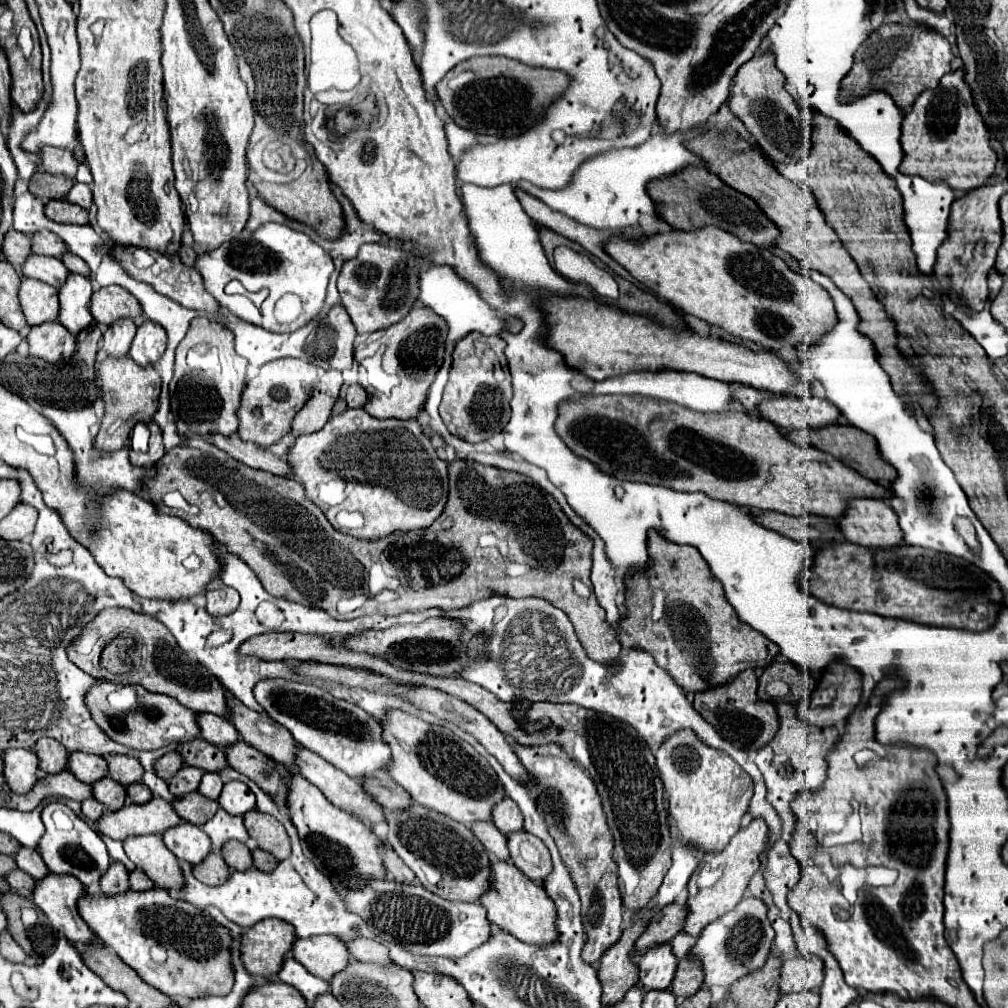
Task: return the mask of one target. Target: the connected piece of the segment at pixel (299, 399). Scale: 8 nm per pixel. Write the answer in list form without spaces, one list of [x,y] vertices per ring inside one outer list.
[[[282,358],[282,360],[264,364],[260,368],[260,374],[248,382],[248,386],[242,394],[242,406],[238,410],[238,418],[240,418],[238,436],[242,440],[254,442],[262,448],[272,446],[284,434],[290,432],[292,418],[308,402],[316,384],[318,384],[316,366],[312,366],[306,360]]]

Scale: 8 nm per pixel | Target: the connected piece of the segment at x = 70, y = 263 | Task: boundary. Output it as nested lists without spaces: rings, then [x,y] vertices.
[[[64,252],[60,260],[64,262],[64,266],[66,266],[66,268],[68,268],[70,272],[76,272],[76,274],[84,274],[86,278],[90,276],[90,270],[86,268],[86,262],[84,262],[82,258],[78,258],[76,254],[70,254],[70,252]]]

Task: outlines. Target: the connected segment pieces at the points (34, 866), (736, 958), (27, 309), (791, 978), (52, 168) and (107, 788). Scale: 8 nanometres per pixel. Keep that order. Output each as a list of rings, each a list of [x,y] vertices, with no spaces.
[[[20,846],[20,848],[16,850],[14,860],[16,860],[16,866],[18,866],[18,868],[22,868],[24,872],[28,872],[28,874],[34,876],[36,880],[40,880],[40,878],[44,878],[44,876],[48,874],[46,864],[42,862],[42,858],[40,858],[40,854],[38,854],[36,850],[30,850],[30,848]]]
[[[746,896],[732,912],[710,922],[698,936],[696,944],[690,948],[690,956],[698,958],[704,970],[706,986],[732,986],[738,978],[764,966],[768,954],[774,946],[774,928],[766,918],[766,906],[758,898]]]
[[[22,278],[18,298],[28,326],[58,318],[58,290],[50,288],[48,284],[32,278]]]
[[[796,956],[790,960],[782,960],[778,990],[780,994],[818,992],[822,978],[824,978],[824,972],[822,972],[820,958]]]
[[[40,146],[40,164],[48,174],[64,174],[74,178],[78,170],[78,162],[68,148]]]
[[[100,778],[92,784],[94,798],[106,806],[106,810],[118,810],[122,804],[126,804],[126,788],[112,778]]]

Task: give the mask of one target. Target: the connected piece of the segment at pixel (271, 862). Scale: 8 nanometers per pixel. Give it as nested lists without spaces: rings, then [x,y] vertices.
[[[256,848],[256,850],[252,852],[252,860],[254,860],[254,866],[256,866],[258,870],[262,870],[262,872],[270,872],[270,870],[278,864],[278,860],[276,860],[270,852],[264,852],[264,850],[260,850],[260,848]]]

